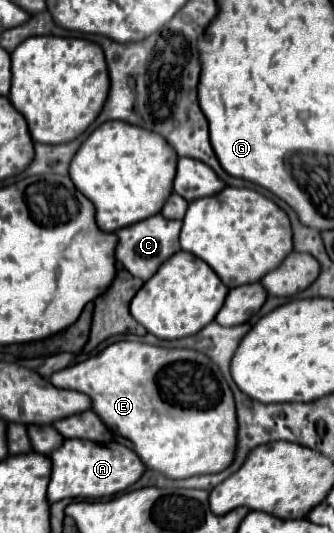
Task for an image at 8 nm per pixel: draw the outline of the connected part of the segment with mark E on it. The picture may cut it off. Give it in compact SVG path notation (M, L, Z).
M117 341L87 361L53 373L49 381L59 389L73 389L91 397L91 409L107 425L113 439L117 443L129 445L141 457L147 469L159 471L167 479L187 479L193 475L219 473L233 461L237 443L233 393L217 365L199 351Z

